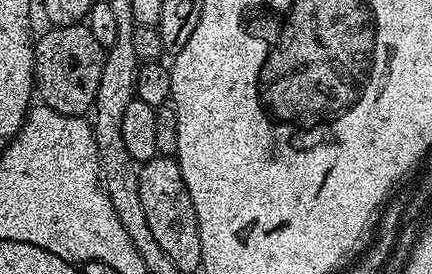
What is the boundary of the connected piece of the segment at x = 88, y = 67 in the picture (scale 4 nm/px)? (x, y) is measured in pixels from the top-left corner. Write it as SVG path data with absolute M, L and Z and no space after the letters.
M84 23L52 27L35 40L34 46L34 91L39 102L58 113L87 116L96 106L106 48L98 45L94 33Z

